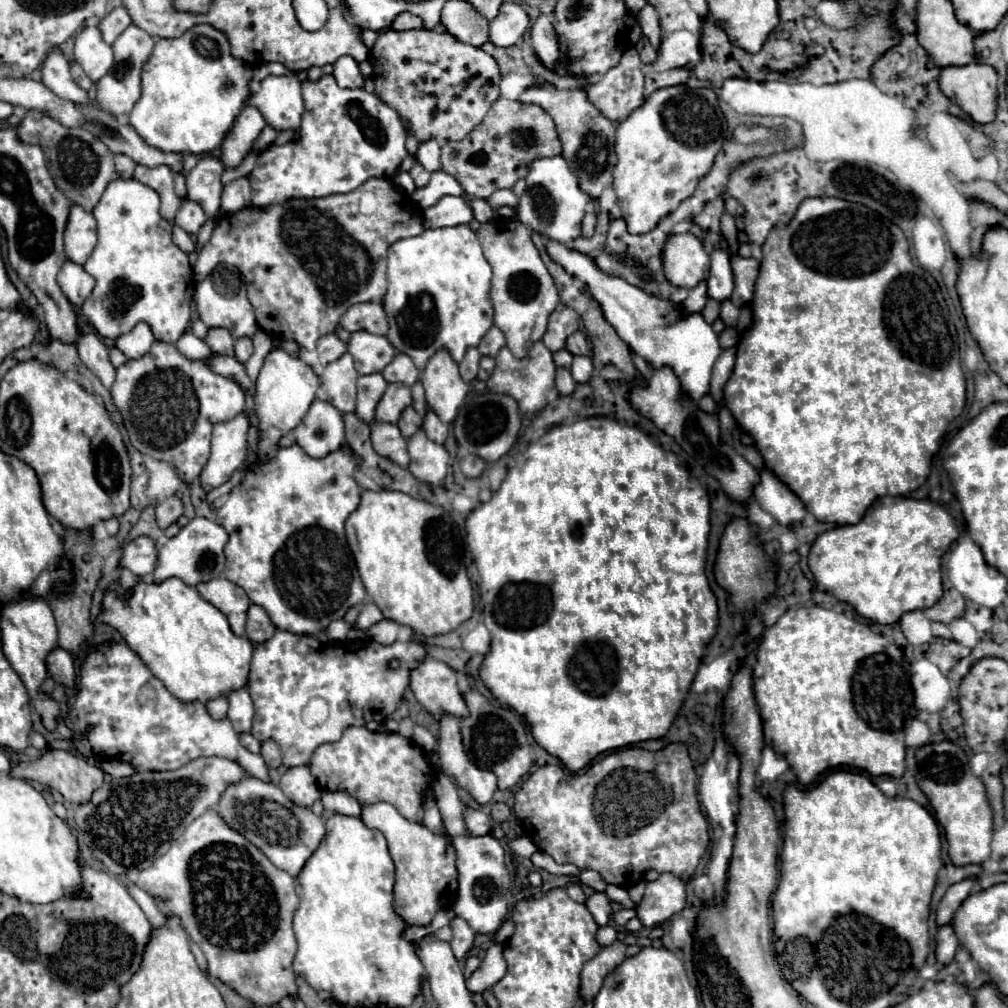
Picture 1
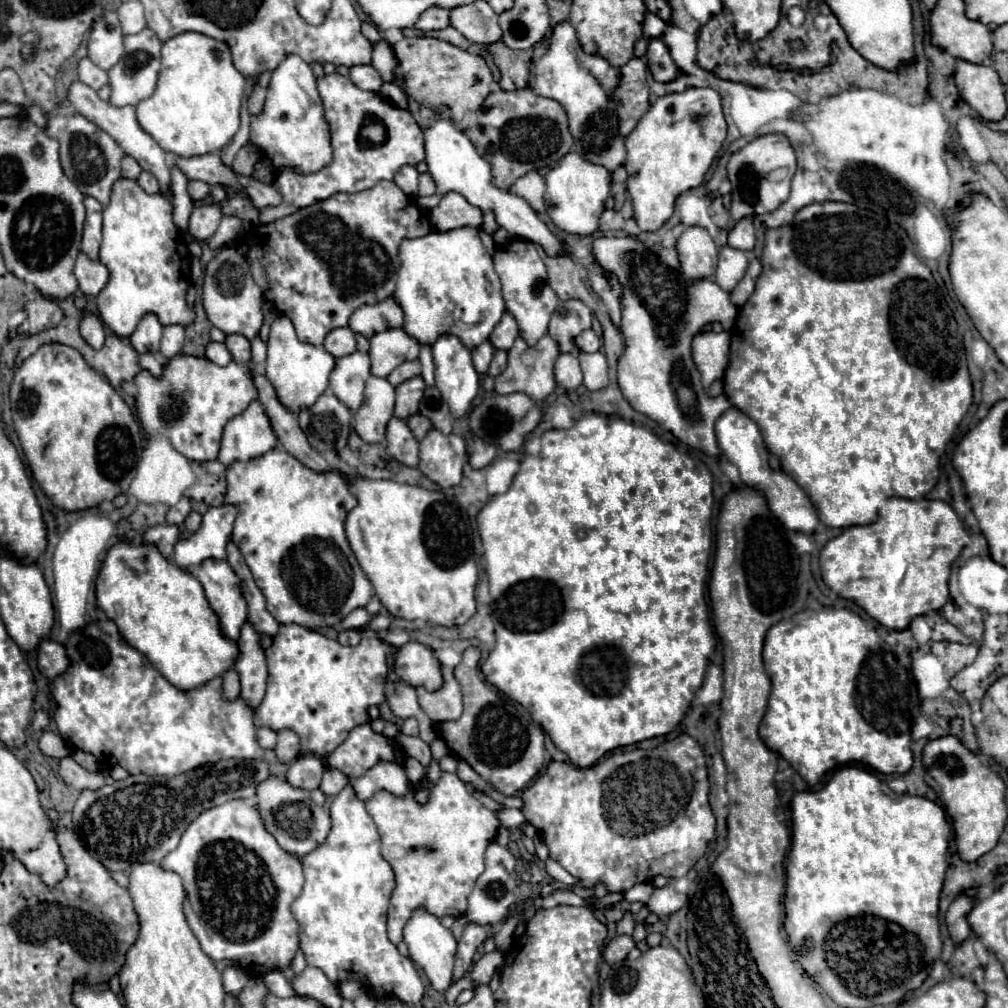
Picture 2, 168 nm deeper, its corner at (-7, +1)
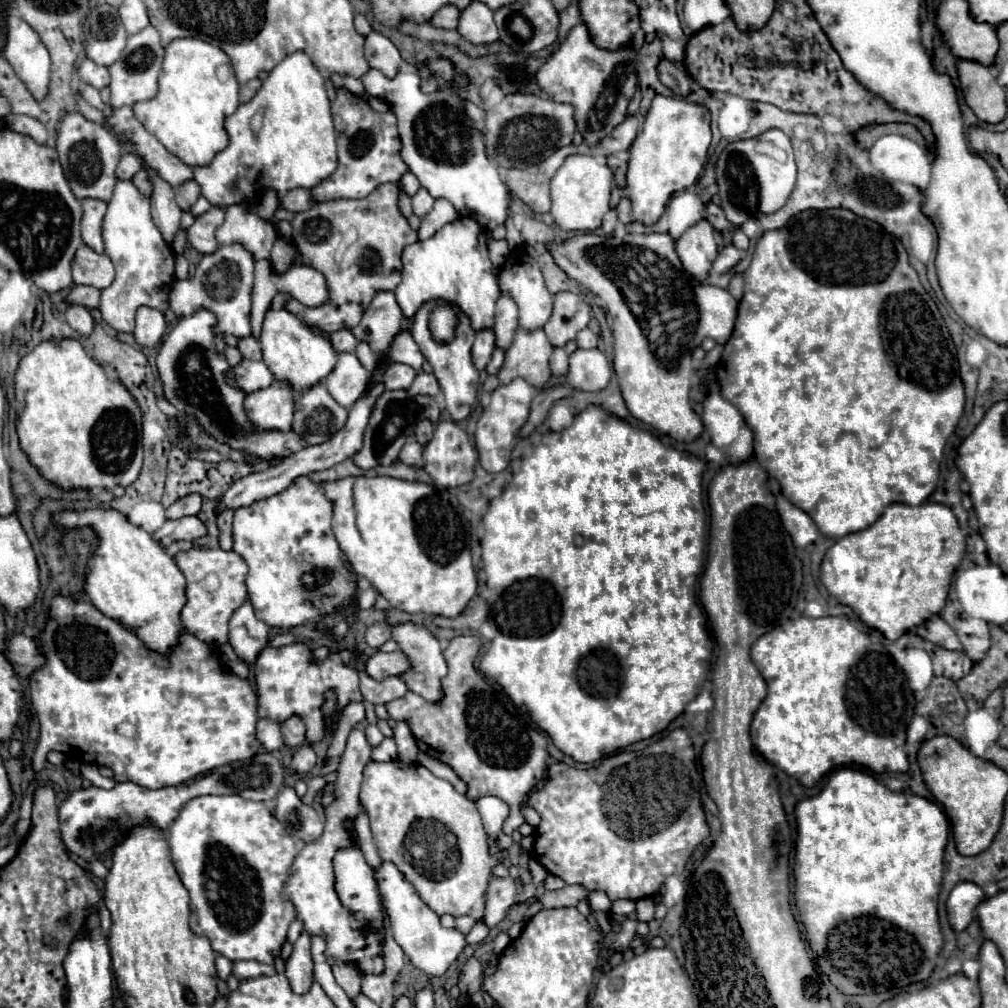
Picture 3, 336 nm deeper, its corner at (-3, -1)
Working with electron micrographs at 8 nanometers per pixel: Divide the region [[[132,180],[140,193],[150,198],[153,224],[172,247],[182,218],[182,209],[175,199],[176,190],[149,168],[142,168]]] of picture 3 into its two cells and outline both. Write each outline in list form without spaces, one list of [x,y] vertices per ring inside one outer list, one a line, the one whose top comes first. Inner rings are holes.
[[[142,168],[139,172],[136,173],[132,180],[135,184],[135,187],[139,188],[139,191],[143,196],[151,198],[154,185],[151,181],[149,172],[147,172],[147,168]]]
[[[147,168],[154,185],[151,195],[151,218],[169,247],[173,246],[175,235],[180,231],[182,209],[176,203],[176,190],[159,177],[156,171]]]

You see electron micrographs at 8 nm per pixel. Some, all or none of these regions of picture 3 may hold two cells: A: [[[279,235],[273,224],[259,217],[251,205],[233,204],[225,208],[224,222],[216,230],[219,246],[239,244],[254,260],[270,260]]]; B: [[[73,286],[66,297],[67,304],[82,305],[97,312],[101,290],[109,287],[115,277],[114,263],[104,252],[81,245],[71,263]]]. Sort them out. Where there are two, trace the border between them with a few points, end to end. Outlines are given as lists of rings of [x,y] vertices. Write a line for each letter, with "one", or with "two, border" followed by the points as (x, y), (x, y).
A: one
B: two, border (73, 285), (95, 286), (100, 290)

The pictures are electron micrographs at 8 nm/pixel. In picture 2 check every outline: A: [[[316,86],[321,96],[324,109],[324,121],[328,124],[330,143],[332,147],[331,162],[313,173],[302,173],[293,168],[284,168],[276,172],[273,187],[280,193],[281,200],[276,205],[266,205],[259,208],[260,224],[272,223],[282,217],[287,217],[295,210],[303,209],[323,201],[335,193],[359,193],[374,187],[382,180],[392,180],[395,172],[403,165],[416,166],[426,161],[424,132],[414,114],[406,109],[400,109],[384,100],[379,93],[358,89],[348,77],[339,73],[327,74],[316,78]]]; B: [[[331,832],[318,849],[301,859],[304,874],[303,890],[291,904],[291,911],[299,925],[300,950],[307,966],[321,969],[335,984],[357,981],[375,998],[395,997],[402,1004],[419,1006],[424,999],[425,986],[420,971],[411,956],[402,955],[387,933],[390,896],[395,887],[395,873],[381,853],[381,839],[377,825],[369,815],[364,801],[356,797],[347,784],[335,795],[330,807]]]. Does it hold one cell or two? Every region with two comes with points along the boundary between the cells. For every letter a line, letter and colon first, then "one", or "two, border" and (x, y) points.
A: one
B: one

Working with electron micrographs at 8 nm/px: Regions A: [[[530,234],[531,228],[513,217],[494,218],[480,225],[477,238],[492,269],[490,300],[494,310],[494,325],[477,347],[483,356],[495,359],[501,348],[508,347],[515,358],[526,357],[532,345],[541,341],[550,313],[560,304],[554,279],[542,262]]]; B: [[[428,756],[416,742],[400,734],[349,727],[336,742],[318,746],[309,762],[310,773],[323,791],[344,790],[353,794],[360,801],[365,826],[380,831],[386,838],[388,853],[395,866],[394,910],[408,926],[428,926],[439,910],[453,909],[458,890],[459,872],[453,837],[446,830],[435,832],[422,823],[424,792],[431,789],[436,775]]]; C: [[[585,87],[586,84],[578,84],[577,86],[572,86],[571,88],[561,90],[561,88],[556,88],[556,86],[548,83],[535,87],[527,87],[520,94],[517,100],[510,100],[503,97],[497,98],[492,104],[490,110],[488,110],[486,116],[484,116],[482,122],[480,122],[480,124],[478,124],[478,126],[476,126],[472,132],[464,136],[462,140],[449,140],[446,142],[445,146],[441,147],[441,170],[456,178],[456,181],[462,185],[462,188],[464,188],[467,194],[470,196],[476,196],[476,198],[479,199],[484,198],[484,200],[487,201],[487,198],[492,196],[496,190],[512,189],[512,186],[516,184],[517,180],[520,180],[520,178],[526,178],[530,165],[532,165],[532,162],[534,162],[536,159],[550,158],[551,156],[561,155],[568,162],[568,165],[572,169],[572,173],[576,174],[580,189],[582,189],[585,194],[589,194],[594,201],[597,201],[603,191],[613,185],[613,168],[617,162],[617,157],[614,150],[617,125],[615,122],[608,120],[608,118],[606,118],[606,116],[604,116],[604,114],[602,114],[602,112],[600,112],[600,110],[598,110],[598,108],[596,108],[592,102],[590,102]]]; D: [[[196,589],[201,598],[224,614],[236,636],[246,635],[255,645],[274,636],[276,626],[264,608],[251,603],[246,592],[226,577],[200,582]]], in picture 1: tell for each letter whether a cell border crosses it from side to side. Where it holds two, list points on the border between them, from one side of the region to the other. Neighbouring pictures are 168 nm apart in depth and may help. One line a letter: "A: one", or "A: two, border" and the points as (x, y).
A: two, border (494, 325), (504, 335), (506, 346)
B: two, border (361, 806), (376, 801), (387, 801), (408, 819), (421, 823)
C: two, border (517, 100), (535, 103), (549, 115), (554, 123), (561, 144), (561, 154)
D: two, border (250, 602), (244, 625), (245, 634)

